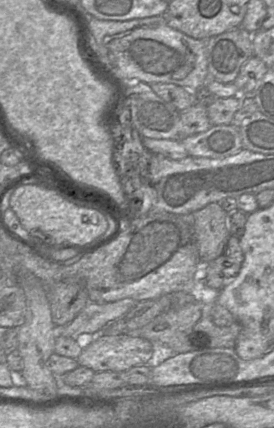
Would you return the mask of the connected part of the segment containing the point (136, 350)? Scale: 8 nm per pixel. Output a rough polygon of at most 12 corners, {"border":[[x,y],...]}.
{"border":[[95,338],[76,361],[94,372],[147,365],[148,340]]}

